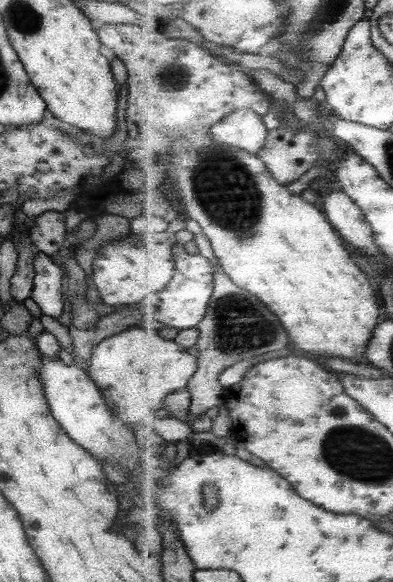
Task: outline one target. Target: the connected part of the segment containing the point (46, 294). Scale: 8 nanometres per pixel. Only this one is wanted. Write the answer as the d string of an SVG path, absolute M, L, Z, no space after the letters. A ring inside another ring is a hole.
M35 251L33 269L35 273L29 297L38 305L42 314L56 319L62 314L64 299L60 280L64 276L63 270L39 251Z

